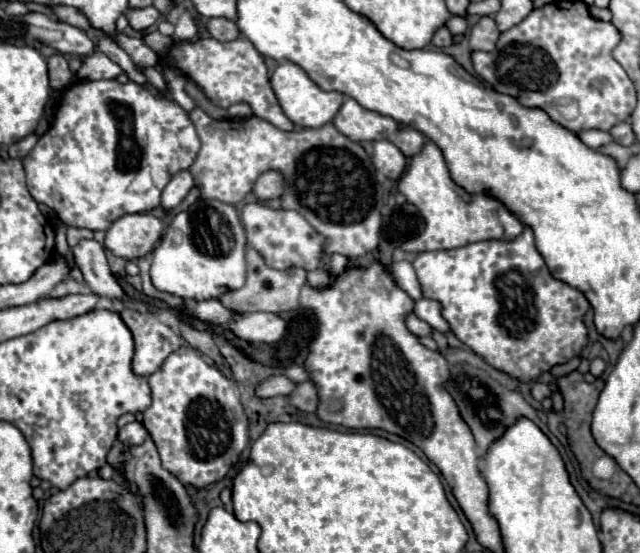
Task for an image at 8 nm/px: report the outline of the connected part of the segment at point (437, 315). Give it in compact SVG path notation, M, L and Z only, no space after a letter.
M421 298L415 302L415 314L429 322L435 330L439 330L441 334L447 334L451 328L449 328L449 322L445 322L445 318L441 316L441 304L437 300L429 300L429 298Z

